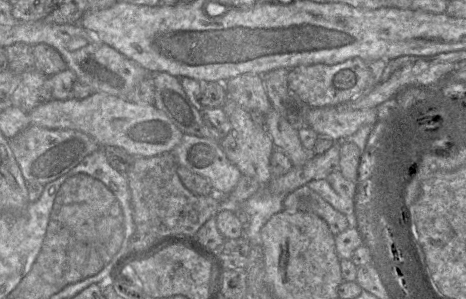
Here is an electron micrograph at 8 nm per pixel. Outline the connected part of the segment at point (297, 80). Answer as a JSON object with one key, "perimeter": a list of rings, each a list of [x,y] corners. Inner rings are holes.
{"perimeter":[[[355,57],[337,64],[313,64],[292,68],[288,72],[288,86],[297,100],[308,107],[332,107],[345,104],[370,87],[368,62]]]}

